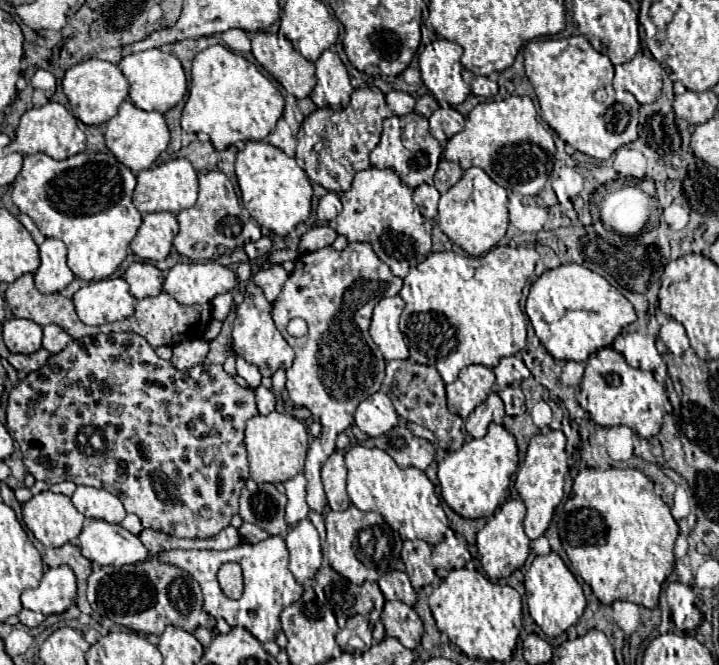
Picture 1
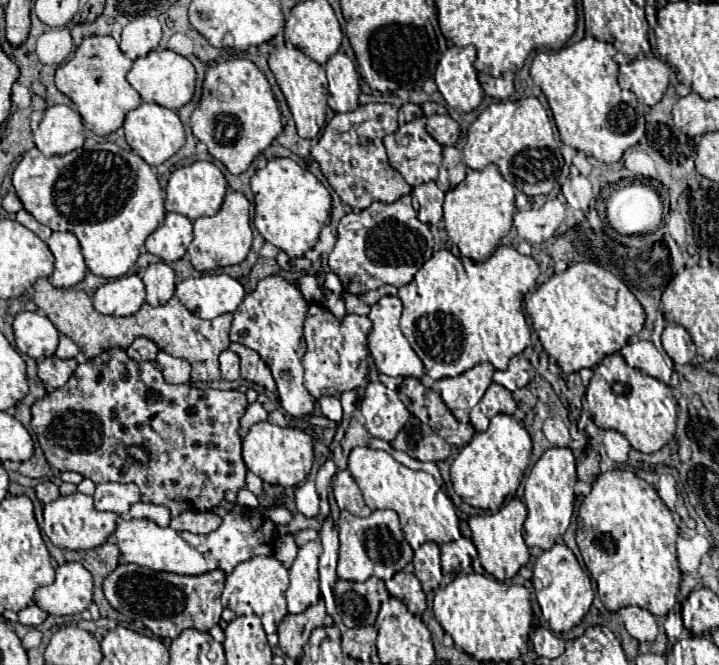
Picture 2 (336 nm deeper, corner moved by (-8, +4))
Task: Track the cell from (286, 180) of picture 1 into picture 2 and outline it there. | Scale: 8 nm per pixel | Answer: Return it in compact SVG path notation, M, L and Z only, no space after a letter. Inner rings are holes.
M273 158L251 178L255 194L255 226L259 234L289 256L303 256L315 246L331 212L329 190L291 158Z

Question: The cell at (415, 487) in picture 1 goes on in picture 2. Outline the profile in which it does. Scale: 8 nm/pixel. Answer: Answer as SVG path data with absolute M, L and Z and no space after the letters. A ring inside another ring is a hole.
M353 448L349 456L349 472L355 478L357 486L363 492L363 498L371 510L395 510L401 520L403 534L413 550L417 550L423 542L456 541L462 537L460 520L451 498L437 486L435 478L427 472L415 472L407 466L399 464L391 454L383 450L371 448Z

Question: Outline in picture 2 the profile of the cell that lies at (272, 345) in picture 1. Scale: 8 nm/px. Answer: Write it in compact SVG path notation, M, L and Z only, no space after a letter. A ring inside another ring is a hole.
M275 274L263 278L257 284L257 288L245 296L231 324L231 342L239 342L255 350L261 356L261 360L271 368L281 406L291 416L307 416L315 404L313 396L303 386L301 358L305 354L305 340L303 340L305 314L307 314L307 300L299 292L299 288L295 288L291 282Z

